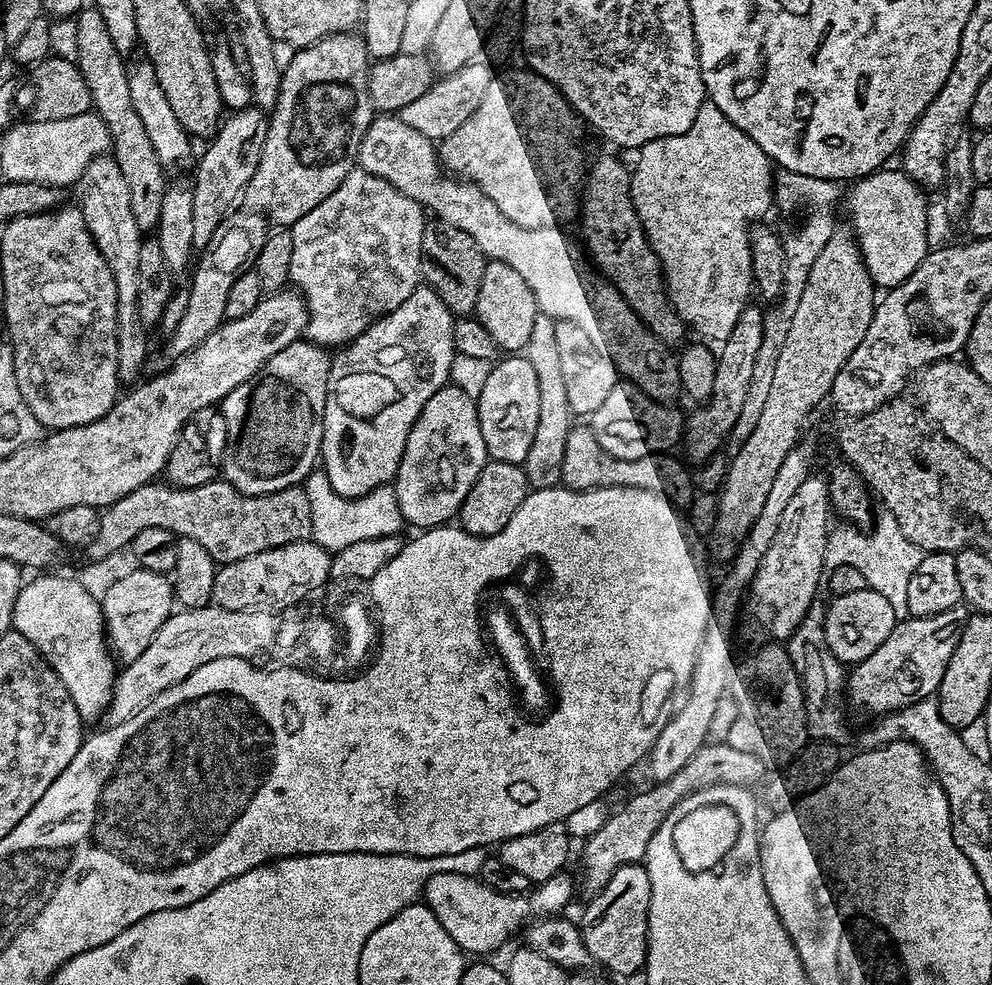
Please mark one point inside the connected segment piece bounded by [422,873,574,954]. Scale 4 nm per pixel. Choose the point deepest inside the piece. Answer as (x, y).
(479, 919)

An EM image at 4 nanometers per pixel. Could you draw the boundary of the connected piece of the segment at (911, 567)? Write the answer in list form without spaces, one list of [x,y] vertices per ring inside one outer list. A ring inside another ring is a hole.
[[[884,510],[881,513],[875,517],[870,533],[850,522],[840,522],[837,527],[835,525],[829,531],[826,546],[823,548],[823,566],[828,574],[842,566],[856,568],[864,576],[867,587],[886,598],[894,608],[896,618],[907,619],[907,587],[910,586],[910,579],[924,553],[902,534],[901,527],[891,512]]]

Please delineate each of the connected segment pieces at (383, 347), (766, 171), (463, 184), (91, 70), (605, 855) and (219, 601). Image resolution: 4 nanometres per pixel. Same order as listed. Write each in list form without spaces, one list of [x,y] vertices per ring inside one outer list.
[[[421,286],[410,294],[410,298],[406,298],[406,302],[402,302],[402,306],[381,316],[357,340],[343,345],[331,357],[320,460],[330,486],[339,496],[365,496],[395,481],[412,423],[425,402],[449,383],[454,355],[453,319],[453,313],[443,304],[435,289]]]
[[[711,102],[704,103],[698,110],[698,118],[694,118],[694,126],[690,126],[690,130],[686,130],[686,134],[654,138],[654,142],[646,142],[638,150],[637,156],[640,157],[636,160],[636,169],[633,167],[630,172],[632,205],[642,222],[649,246],[652,247],[654,254],[660,260],[660,267],[664,273],[664,282],[668,293],[668,302],[685,325],[691,328],[692,324],[694,331],[709,336],[709,338],[704,338],[709,341],[724,340],[735,330],[736,323],[739,322],[740,315],[743,314],[744,307],[748,304],[748,295],[753,295],[754,292],[748,229],[753,224],[763,221],[765,219],[764,215],[768,212],[768,207],[770,209],[773,207],[774,165],[769,160],[768,155],[758,146],[758,142],[754,142],[754,138],[750,138],[742,130],[738,130],[738,126],[734,126],[734,122],[730,122],[730,118],[726,118],[726,114],[722,114],[722,110],[718,110],[718,106],[714,106]]]
[[[398,114],[373,115],[368,129],[360,138],[356,160],[359,167],[375,176],[386,178],[386,182],[390,182],[390,186],[394,186],[398,190],[402,190],[402,194],[414,198],[414,202],[418,202],[421,208],[427,210],[431,215],[433,212],[436,215],[433,217],[439,218],[443,223],[453,224],[458,230],[464,230],[466,234],[470,234],[488,260],[501,260],[506,262],[506,266],[514,266],[514,270],[518,270],[518,274],[522,274],[526,286],[530,286],[536,299],[537,309],[552,320],[565,320],[582,326],[582,330],[586,330],[590,342],[594,342],[594,346],[598,346],[598,350],[605,352],[614,361],[617,373],[627,383],[635,384],[651,400],[657,402],[672,402],[676,395],[681,395],[677,361],[672,356],[668,357],[668,352],[664,349],[667,347],[636,315],[635,310],[626,302],[626,298],[622,298],[619,290],[613,284],[609,284],[603,275],[589,263],[581,245],[577,241],[576,245],[563,232],[565,230],[563,227],[531,228],[530,226],[520,226],[512,222],[510,218],[506,218],[506,214],[502,214],[502,210],[498,210],[498,206],[494,206],[494,202],[490,202],[488,195],[478,185],[470,180],[449,174],[440,162],[437,145],[428,140],[426,134],[418,134],[418,130],[414,130],[414,126],[406,126],[406,122],[402,122],[402,118]]]
[[[91,6],[81,8],[74,17],[74,23],[76,23],[74,63],[80,67],[82,78],[86,78],[86,86],[92,95],[92,108],[108,127],[111,155],[115,156],[118,170],[122,170],[122,178],[126,178],[130,186],[130,210],[134,210],[134,218],[140,229],[155,229],[160,223],[162,214],[166,169],[161,164],[154,145],[150,143],[142,118],[138,118],[138,110],[134,110],[134,102],[130,102],[129,65],[124,64],[125,57],[114,46],[114,38],[110,38],[106,22],[102,22],[102,14],[98,14],[96,8]]]
[[[709,742],[696,753],[696,757],[687,764],[674,778],[657,783],[656,788],[649,792],[640,792],[625,802],[624,808],[620,808],[588,841],[584,844],[584,853],[580,856],[580,868],[582,880],[578,882],[578,888],[585,892],[585,897],[597,896],[610,882],[614,870],[618,870],[627,864],[638,864],[643,861],[644,855],[648,852],[650,838],[658,834],[662,822],[674,810],[674,806],[691,792],[700,788],[709,788],[715,784],[733,784],[748,788],[756,784],[760,779],[763,781],[764,763],[761,757],[754,754],[742,754],[734,750],[725,742]]]
[[[311,538],[290,542],[217,567],[212,604],[234,611],[284,608],[287,604],[298,603],[300,596],[307,592],[322,587],[330,580],[331,570],[332,556],[321,544]]]

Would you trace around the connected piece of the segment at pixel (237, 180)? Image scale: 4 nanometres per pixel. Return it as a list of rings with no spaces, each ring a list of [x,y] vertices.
[[[249,106],[229,111],[223,117],[222,123],[216,130],[213,138],[209,141],[210,146],[201,156],[196,168],[196,178],[192,181],[192,205],[194,206],[193,239],[192,247],[201,252],[209,244],[214,230],[220,225],[225,214],[239,201],[244,187],[254,176],[254,170],[258,170],[258,158],[262,158],[262,146],[266,142],[266,130],[268,129],[268,116],[258,107]]]

